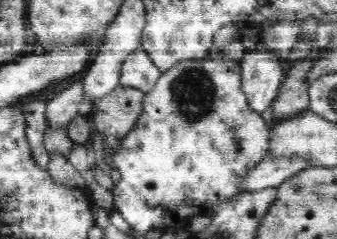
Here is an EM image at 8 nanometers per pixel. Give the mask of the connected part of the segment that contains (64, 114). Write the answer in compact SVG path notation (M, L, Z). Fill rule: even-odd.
M81 82L70 84L58 96L46 104L46 120L53 128L67 128L74 116L78 115L78 108L85 100L84 87Z

